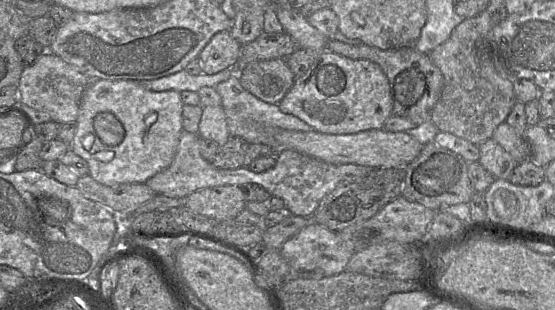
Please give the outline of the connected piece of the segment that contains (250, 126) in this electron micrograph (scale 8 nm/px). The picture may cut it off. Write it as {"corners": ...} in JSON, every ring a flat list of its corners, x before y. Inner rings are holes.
{"corners":[[234,74,220,82,216,87,222,99,222,107,226,115,230,136,239,136,248,143,268,144,268,130,281,128,292,131,309,132,313,128,300,118,282,112,277,104,266,103,245,90]]}

